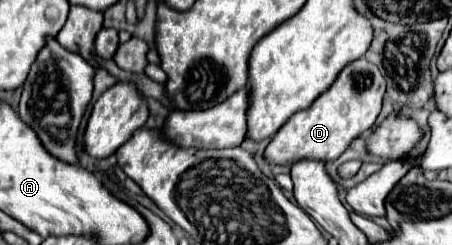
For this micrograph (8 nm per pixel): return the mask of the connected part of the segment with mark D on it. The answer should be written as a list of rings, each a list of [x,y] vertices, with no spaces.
[[[365,58],[347,64],[327,92],[323,92],[309,108],[297,112],[285,122],[285,126],[279,128],[265,148],[265,160],[273,166],[293,166],[305,158],[321,160],[325,164],[337,160],[357,136],[375,124],[375,118],[381,112],[383,94],[385,78],[377,66]]]

